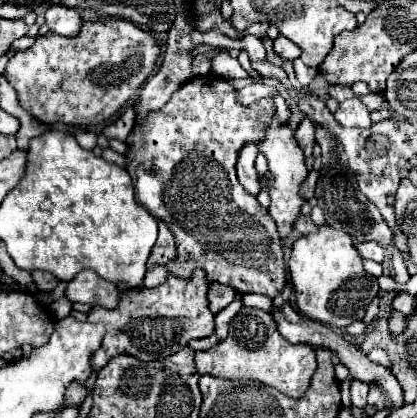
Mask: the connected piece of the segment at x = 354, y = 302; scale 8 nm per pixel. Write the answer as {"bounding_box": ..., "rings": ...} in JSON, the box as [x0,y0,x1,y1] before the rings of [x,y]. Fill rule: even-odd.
{"bounding_box":[288,225,380,327],"rings":[[[322,225],[314,235],[304,235],[294,243],[288,271],[298,309],[306,317],[330,327],[348,327],[354,321],[362,321],[370,301],[380,291],[376,277],[370,277],[364,271],[362,257],[350,235],[328,225]]]}

